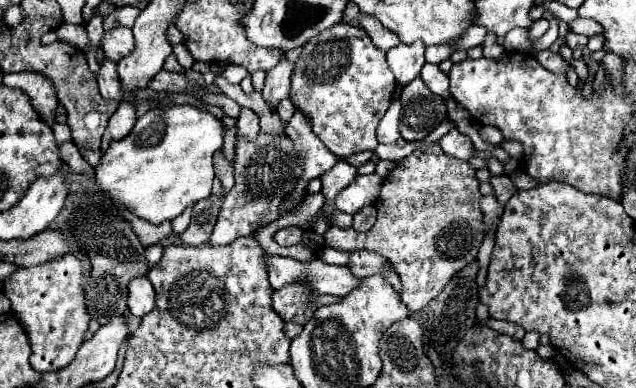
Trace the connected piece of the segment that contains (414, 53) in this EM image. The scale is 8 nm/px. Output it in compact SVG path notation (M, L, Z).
M414 41L410 45L398 43L394 49L388 51L388 65L396 75L398 85L408 85L414 77L420 75L424 61L424 43Z

